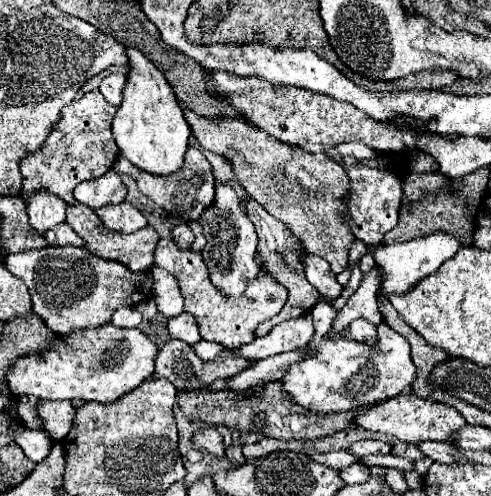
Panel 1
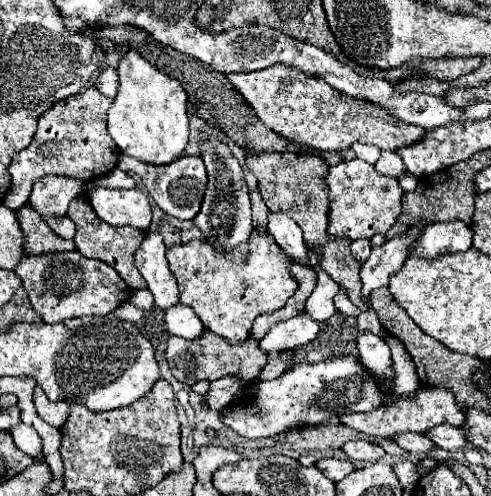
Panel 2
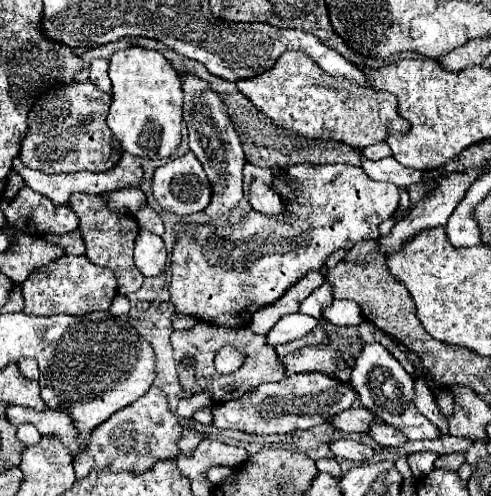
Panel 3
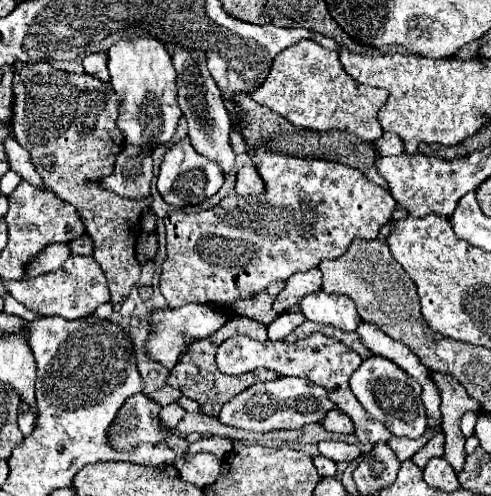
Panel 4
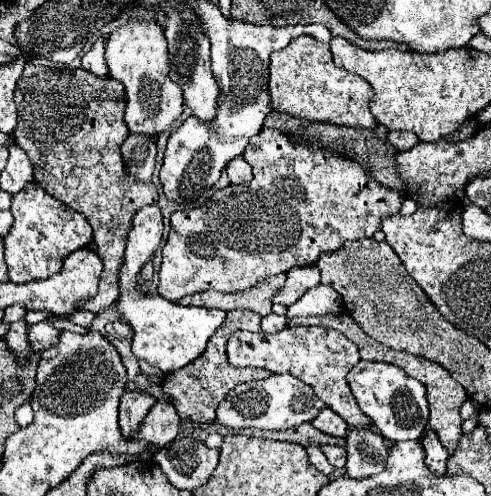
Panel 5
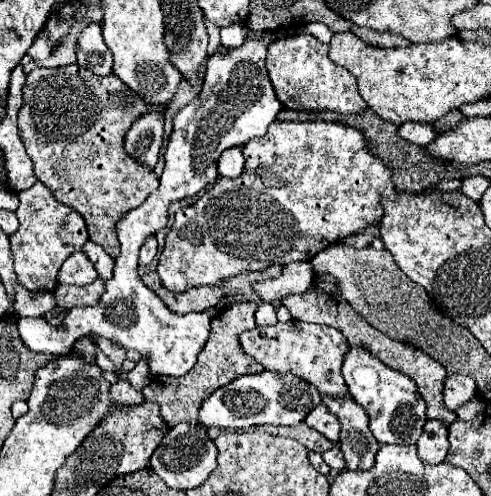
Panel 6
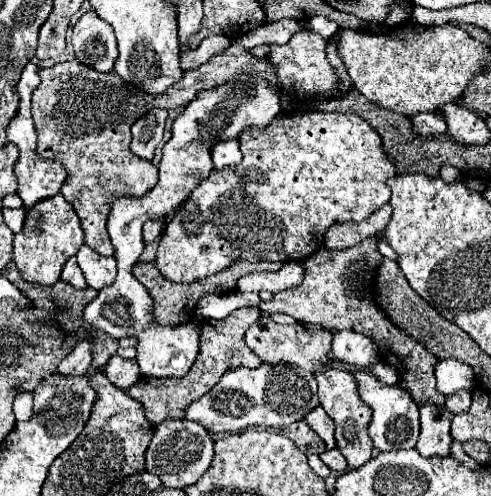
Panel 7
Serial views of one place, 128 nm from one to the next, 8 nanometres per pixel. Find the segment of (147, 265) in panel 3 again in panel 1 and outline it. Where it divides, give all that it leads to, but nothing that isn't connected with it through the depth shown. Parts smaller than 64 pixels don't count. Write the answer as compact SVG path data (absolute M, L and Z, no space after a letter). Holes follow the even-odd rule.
M156 264L150 266L150 274L152 274L152 292L158 312L162 312L168 318L178 316L180 310L184 310L184 298L180 294L176 278L170 272L164 272Z

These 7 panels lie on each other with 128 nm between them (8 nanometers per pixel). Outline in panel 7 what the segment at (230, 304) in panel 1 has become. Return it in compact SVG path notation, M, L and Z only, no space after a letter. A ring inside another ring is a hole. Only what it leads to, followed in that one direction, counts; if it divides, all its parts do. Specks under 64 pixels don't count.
M318 110L282 112L280 116L276 116L276 120L272 120L270 128L264 128L264 130L250 128L246 132L240 132L238 140L240 140L240 150L244 154L242 162L232 166L232 168L214 170L212 176L208 176L208 180L200 182L200 186L192 192L192 196L188 196L188 200L180 206L180 210L174 214L174 218L166 224L166 230L162 234L162 238L160 238L158 252L156 252L156 266L172 282L192 282L192 280L216 274L216 272L228 268L234 260L250 260L250 262L260 262L260 260L300 262L300 260L312 256L318 248L322 248L322 244L324 244L324 230L328 230L332 224L336 224L336 222L350 222L350 220L360 222L360 220L364 220L366 216L370 216L374 210L378 210L382 204L386 204L390 200L390 188L388 188L386 180L396 174L394 164L386 158L386 154L382 150L380 134L366 120L362 120L356 114L336 114L336 112L328 114L328 112L318 112Z

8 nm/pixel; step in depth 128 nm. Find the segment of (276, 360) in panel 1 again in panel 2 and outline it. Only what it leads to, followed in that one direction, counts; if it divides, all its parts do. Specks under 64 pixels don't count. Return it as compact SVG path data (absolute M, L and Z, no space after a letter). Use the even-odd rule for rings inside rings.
M226 376L226 378L214 380L214 382L210 382L210 390L206 392L202 404L208 406L210 410L222 410L234 400L234 396L242 388L244 388L244 384L240 380L236 380L234 376Z

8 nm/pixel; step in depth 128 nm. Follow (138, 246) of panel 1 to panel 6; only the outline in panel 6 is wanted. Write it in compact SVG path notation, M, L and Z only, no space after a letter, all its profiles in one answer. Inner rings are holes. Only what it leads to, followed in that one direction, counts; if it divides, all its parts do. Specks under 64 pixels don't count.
M78 64L62 68L34 68L24 86L24 106L18 114L18 128L28 156L34 162L34 174L56 196L58 202L72 206L88 226L90 240L100 244L106 254L116 258L120 254L114 224L132 208L138 208L156 188L158 176L152 168L142 166L124 150L124 136L132 122L148 112L164 110L164 106L148 106L136 92L132 92L118 76L96 76ZM97 278L86 288L70 288L70 286L56 286L54 298L60 308L74 308L74 306L94 306L96 300L102 296L106 282Z

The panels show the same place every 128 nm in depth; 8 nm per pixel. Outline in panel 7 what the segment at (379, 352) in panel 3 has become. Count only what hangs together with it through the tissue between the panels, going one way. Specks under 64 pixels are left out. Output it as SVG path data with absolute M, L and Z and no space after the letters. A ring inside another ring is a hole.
M330 330L332 332L332 354L336 360L344 360L354 366L370 366L378 362L378 348L368 336L348 332L348 330ZM354 372L354 376L358 380L358 390L362 400L374 410L368 424L368 436L372 438L374 448L380 452L414 448L420 432L420 420L418 420L418 408L412 396L398 386L386 386L378 382L374 376L368 376L366 372Z

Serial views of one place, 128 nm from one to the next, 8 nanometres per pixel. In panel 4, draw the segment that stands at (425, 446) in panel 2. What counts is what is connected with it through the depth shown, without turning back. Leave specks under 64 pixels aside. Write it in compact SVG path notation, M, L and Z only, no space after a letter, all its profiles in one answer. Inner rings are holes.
M314 332L314 334L308 334L306 338L302 338L294 344L286 344L282 340L280 342L272 342L272 340L258 342L258 340L252 340L248 336L232 336L220 344L218 354L216 354L216 362L218 362L218 370L224 374L244 374L244 372L250 372L256 368L268 368L268 370L274 370L276 374L282 374L282 376L306 376L314 384L324 386L328 390L328 398L336 404L336 408L342 410L346 416L350 416L350 420L354 424L354 434L356 434L360 444L386 442L392 436L384 428L384 424L380 424L368 412L364 412L364 408L360 406L356 396L350 392L348 378L360 366L362 358L352 348L348 348L346 344L342 344L336 338Z

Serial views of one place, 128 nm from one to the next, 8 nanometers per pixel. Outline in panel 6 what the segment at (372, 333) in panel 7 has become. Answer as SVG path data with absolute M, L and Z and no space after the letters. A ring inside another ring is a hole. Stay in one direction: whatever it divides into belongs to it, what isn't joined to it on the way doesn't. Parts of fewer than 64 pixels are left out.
M324 274L324 276L316 276L314 282L312 282L312 288L308 288L308 292L302 292L302 294L294 294L294 296L286 296L282 300L282 304L290 310L292 318L294 320L302 320L302 322L314 322L314 324L326 324L326 326L332 326L336 330L342 332L342 336L354 344L354 346L364 346L368 348L376 358L380 358L388 368L394 368L402 374L406 374L410 380L416 382L418 386L418 392L420 396L424 398L426 402L426 416L428 418L440 418L444 424L452 424L452 420L456 420L456 414L452 410L448 410L444 406L444 400L442 400L442 388L444 388L444 376L446 376L446 370L444 366L440 366L436 360L432 360L428 354L424 354L422 350L410 346L410 344L404 344L404 342L398 342L398 340L392 340L388 334L372 328L370 324L366 324L366 320L362 320L362 316L340 296L338 292L338 284L332 276Z

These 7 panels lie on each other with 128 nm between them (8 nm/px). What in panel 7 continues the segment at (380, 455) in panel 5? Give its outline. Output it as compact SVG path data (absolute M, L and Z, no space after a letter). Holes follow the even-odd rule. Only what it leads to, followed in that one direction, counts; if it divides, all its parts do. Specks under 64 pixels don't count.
M336 368L320 370L316 372L318 380L318 398L320 406L326 410L326 414L334 420L336 426L336 446L348 460L348 468L356 470L362 464L366 464L372 458L372 442L368 436L368 422L370 422L370 408L360 400L356 378L350 372L340 372Z

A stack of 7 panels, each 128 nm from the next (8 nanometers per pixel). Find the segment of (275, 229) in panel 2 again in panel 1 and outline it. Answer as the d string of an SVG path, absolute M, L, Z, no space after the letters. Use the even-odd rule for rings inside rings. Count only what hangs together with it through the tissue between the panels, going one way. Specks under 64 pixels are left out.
M302 254L304 260L304 274L308 278L308 282L326 298L334 300L340 296L342 286L336 282L336 274L330 270L330 266L316 254Z

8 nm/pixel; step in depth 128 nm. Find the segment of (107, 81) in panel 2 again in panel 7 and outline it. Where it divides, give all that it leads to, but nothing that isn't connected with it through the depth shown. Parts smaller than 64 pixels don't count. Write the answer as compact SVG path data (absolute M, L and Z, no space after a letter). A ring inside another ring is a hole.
M94 10L86 12L72 30L72 46L76 60L98 70L112 72L112 66L118 56L116 38L112 26L104 22Z

